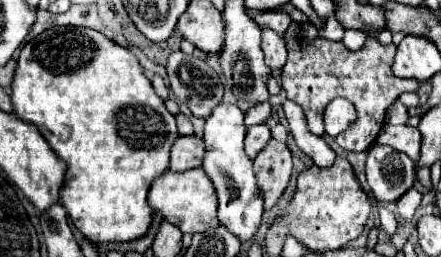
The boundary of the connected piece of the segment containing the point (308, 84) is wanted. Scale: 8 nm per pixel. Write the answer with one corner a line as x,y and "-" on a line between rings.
284,35
284,41
288,45
288,63
286,63
286,69
282,69
282,89
286,91
286,97
290,101
294,101
296,105
302,107
304,111
304,117
306,117
306,123
308,123
308,131
314,133
314,135
324,135
324,123
322,123
322,115
324,115
324,109
326,105
336,99
336,97
344,97
348,99
356,111
358,111
358,119
351,125
345,132
338,136
338,143
345,151
368,151
370,145
376,143
376,137
384,125
384,119
386,119
386,111
388,107
404,93
404,91
416,91
418,89
418,81
414,79
398,79
394,73
392,73
392,61
394,61
394,55
396,55
396,45
390,43
390,45
380,45
376,37
368,37
364,47
358,49
358,51
350,51
344,47
342,41
334,43
334,41
326,41
322,37
316,37
316,39
306,39
302,35
298,35
296,39
286,39

